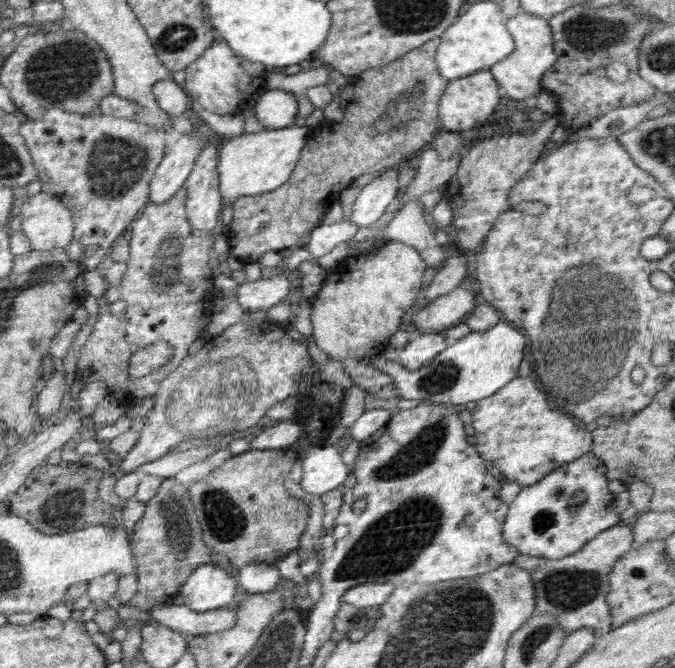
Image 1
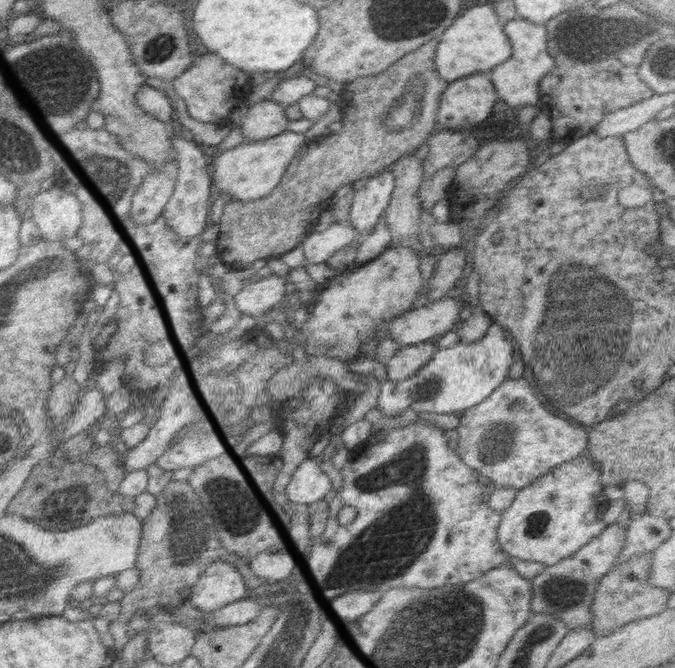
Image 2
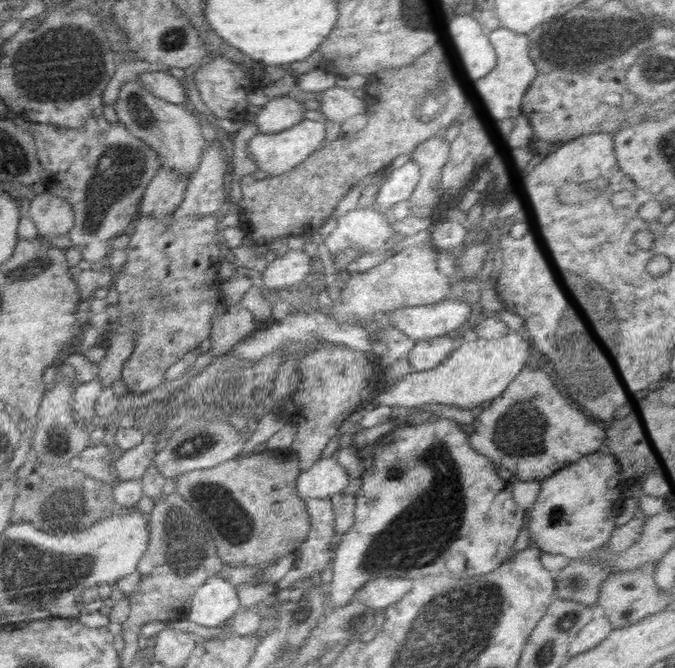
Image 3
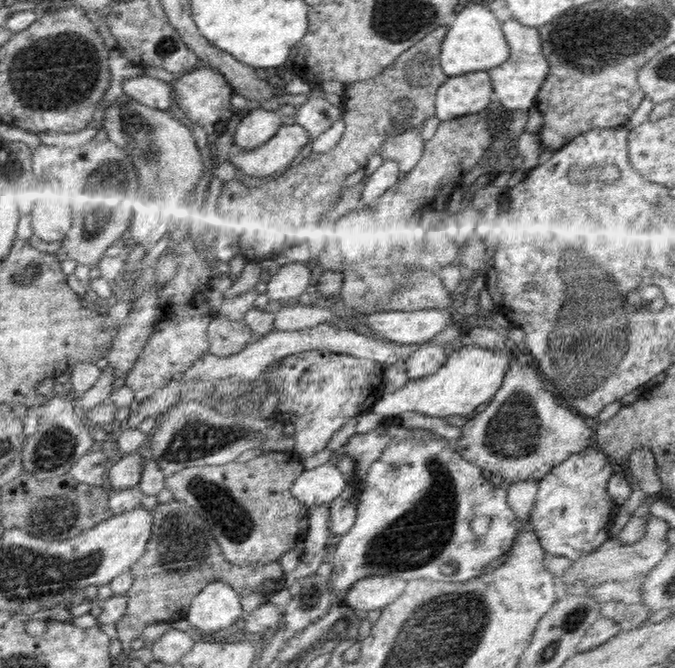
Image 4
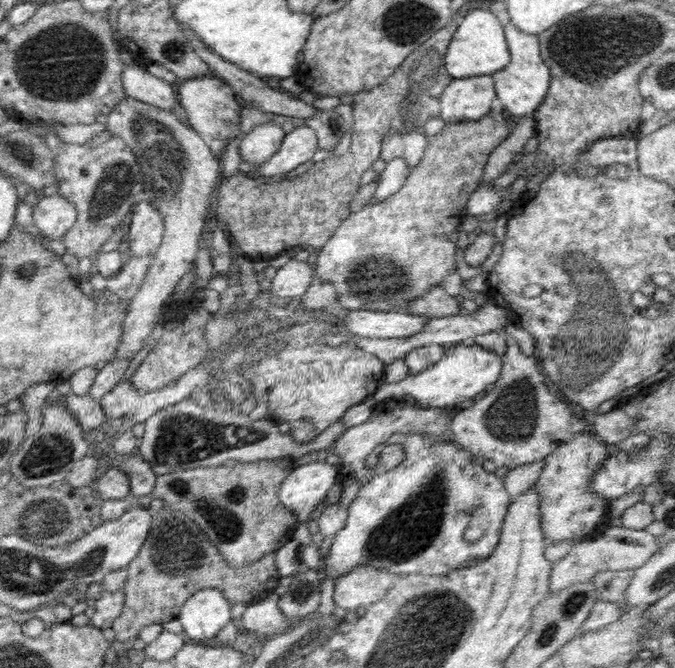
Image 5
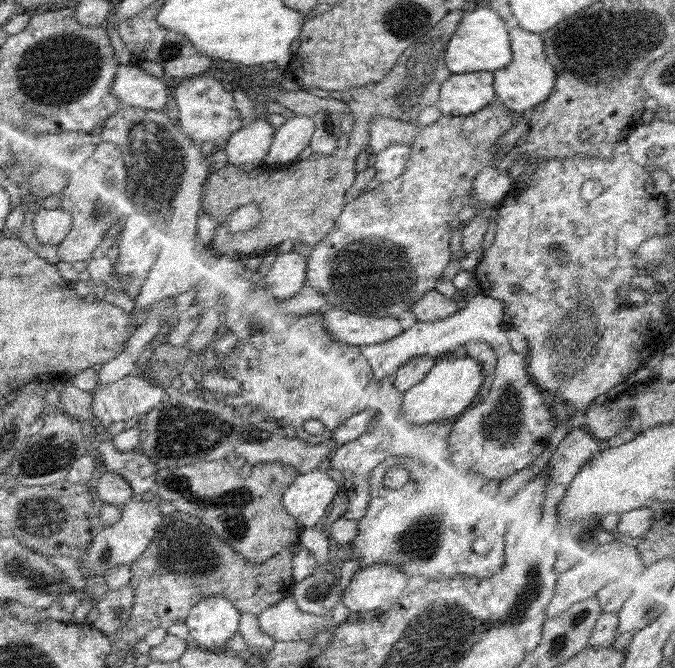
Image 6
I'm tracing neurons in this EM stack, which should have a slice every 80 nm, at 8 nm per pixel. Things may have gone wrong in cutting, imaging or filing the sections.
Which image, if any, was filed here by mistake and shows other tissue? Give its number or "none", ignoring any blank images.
none

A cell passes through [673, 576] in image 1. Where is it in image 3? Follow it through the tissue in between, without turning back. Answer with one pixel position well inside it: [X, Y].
[629, 596]

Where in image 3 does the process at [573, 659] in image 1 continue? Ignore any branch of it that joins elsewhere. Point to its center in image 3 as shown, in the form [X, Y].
[593, 634]

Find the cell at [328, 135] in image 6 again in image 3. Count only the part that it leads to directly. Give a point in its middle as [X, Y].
[339, 105]

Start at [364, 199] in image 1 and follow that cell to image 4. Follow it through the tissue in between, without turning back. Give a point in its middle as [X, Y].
[378, 183]

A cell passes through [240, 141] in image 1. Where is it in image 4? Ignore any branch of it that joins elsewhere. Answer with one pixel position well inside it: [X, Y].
[279, 153]

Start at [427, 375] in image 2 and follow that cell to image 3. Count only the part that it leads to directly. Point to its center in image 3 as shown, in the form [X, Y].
[479, 370]

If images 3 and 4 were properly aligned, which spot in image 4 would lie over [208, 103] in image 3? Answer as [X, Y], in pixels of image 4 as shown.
[196, 108]

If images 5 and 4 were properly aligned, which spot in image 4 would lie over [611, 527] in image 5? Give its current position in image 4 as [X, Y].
[615, 538]

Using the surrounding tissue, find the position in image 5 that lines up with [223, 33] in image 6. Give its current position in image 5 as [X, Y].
[227, 42]

